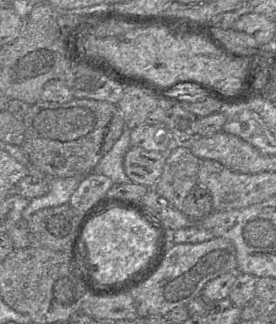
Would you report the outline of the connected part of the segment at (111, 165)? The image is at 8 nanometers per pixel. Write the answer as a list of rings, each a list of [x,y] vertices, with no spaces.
[[[125,124],[125,129],[119,139],[114,143],[112,148],[101,158],[98,164],[95,166],[94,171],[91,173],[103,174],[108,176],[114,183],[129,183],[132,182],[126,175],[123,159],[124,155],[131,146],[130,134],[132,129],[128,129]]]

